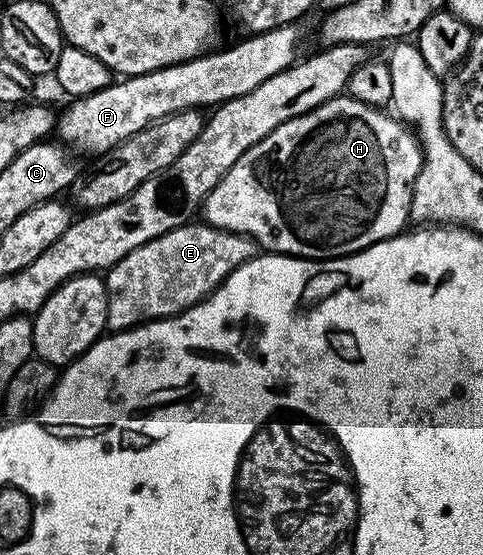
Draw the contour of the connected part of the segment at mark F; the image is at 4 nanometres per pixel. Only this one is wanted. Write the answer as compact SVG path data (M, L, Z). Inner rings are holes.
M289 25L258 31L225 51L213 49L185 63L175 63L145 75L129 75L109 83L98 93L73 98L69 102L72 104L64 112L59 112L55 134L60 134L58 139L61 144L72 149L77 147L85 151L88 157L102 156L167 115L204 107L212 109L234 97L242 97L242 93L258 89L262 81L274 77L274 73L282 73L297 62L296 46L300 43L298 28Z

